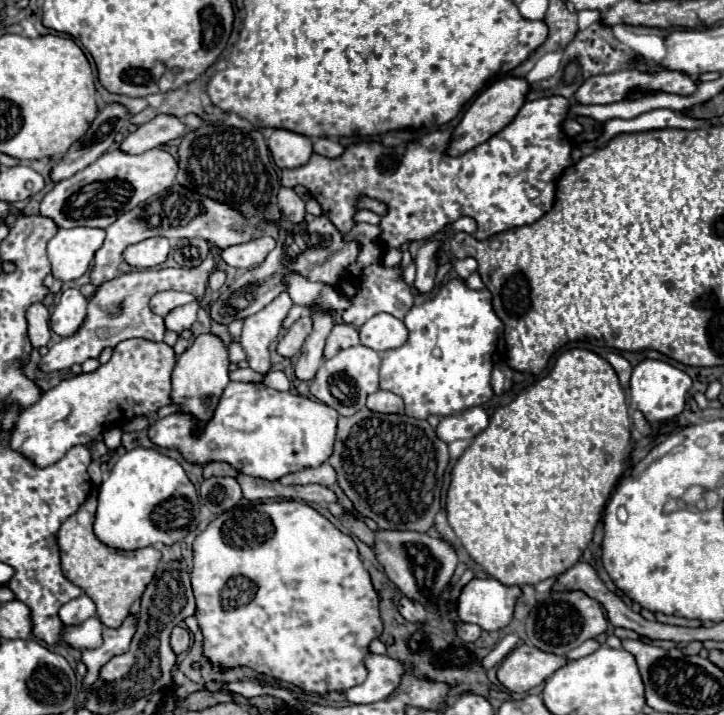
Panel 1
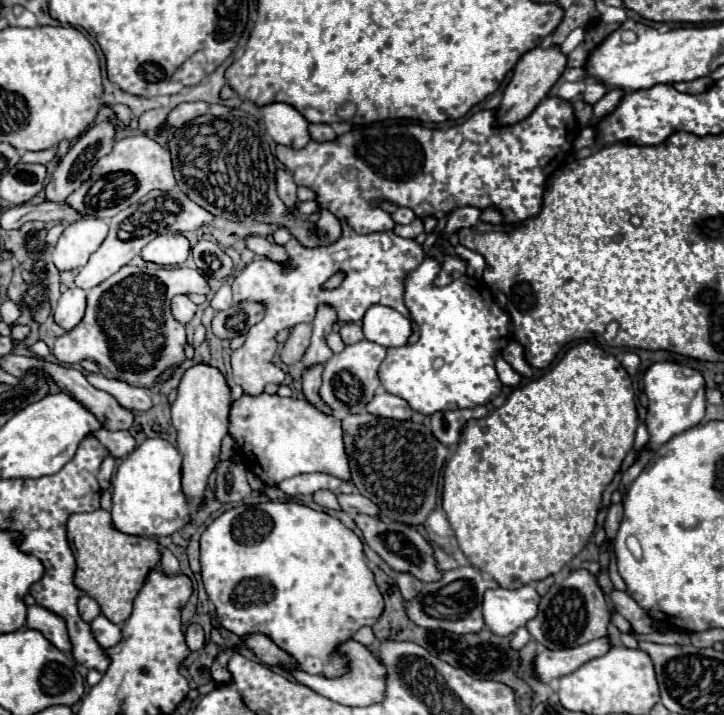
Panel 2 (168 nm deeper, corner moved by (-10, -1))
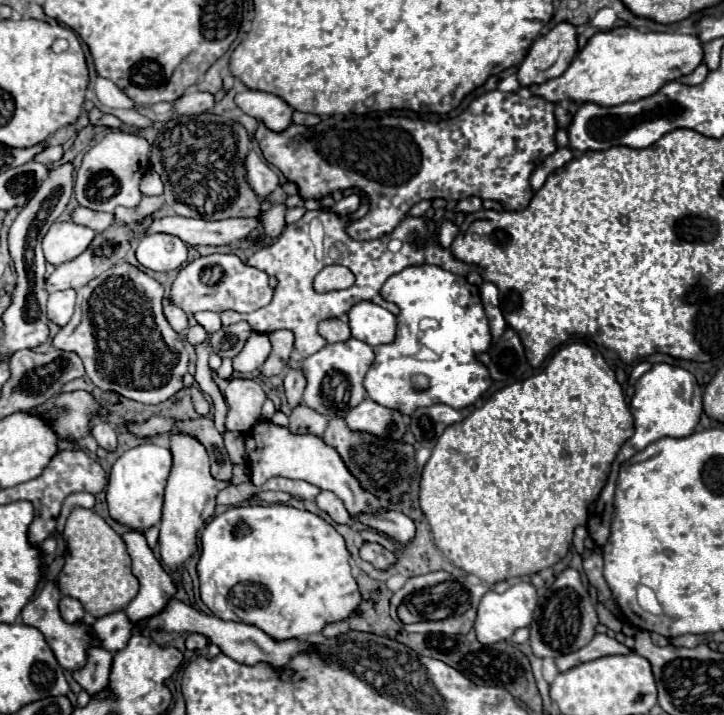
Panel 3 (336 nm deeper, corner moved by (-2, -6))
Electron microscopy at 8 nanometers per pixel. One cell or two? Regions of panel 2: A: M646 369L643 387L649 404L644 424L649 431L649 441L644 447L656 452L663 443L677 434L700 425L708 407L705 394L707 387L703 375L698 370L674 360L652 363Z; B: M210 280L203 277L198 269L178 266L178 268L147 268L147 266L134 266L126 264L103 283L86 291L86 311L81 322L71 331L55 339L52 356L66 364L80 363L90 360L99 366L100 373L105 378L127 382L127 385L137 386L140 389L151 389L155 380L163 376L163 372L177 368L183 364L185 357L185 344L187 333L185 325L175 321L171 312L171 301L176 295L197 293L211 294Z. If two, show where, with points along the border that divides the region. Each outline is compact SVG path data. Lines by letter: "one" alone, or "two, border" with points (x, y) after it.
A: one
B: one

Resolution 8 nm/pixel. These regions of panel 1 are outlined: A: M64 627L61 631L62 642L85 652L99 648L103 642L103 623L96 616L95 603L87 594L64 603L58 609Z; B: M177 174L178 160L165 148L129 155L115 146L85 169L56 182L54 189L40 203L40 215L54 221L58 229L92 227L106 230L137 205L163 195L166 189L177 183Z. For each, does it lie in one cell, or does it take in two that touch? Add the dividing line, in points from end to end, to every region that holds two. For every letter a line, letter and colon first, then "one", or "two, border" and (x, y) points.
A: two, border (95, 616), (89, 616), (78, 623), (64, 625)
B: one

